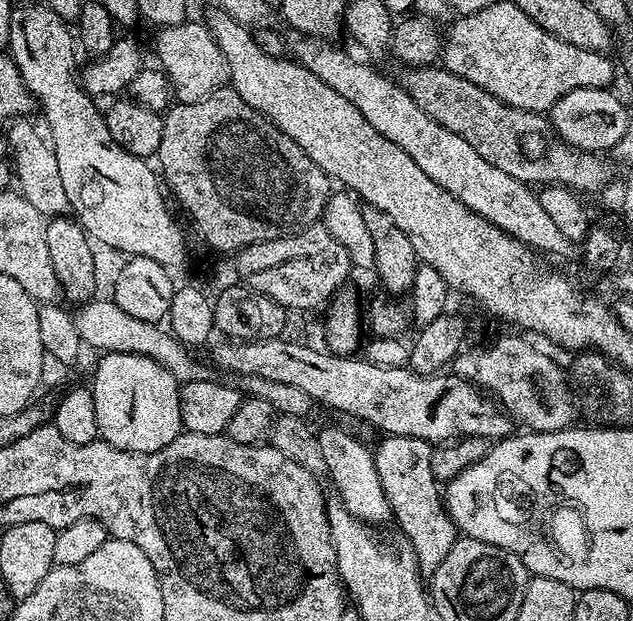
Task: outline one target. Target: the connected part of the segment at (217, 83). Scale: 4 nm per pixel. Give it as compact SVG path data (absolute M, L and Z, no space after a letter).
M203 21L174 22L165 25L156 38L156 58L171 86L176 102L197 102L221 89L228 82L228 65Z

